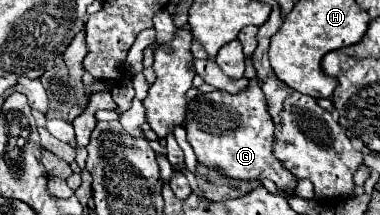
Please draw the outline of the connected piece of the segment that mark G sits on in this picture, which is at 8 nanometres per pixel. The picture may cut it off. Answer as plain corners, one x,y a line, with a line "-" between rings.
253,79
253,83
237,95
231,95
227,91
197,93
197,97
187,105
185,129
187,141
191,143
197,161
207,169
217,171
221,177
237,181
269,179
289,195
295,193
297,177
291,171
285,171
285,167
281,167
281,161
273,155
275,123
269,115
265,95
257,79

